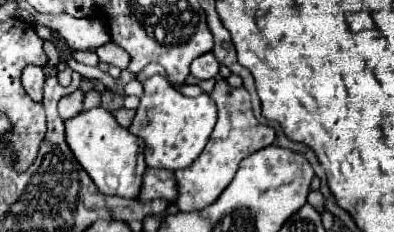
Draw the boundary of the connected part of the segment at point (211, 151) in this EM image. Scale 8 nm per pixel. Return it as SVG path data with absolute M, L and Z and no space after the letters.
M218 79L210 97L218 105L218 123L210 135L210 141L208 141L206 149L200 153L198 161L194 165L190 165L190 169L178 169L178 173L174 173L178 177L180 197L178 197L176 205L180 211L200 211L200 209L208 207L210 203L214 203L220 197L220 193L234 179L240 161L244 157L248 157L250 153L272 145L276 139L274 129L258 123L258 119L254 117L250 93L244 87L234 89L228 85L226 79Z

